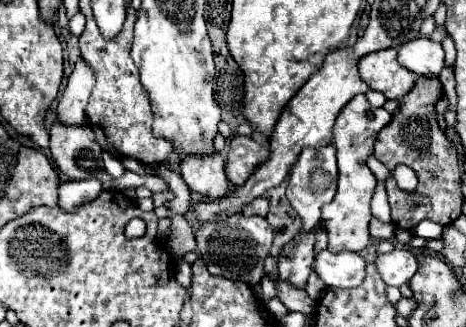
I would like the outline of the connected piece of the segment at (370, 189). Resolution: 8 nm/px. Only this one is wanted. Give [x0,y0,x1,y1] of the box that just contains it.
[322,95,392,253]

